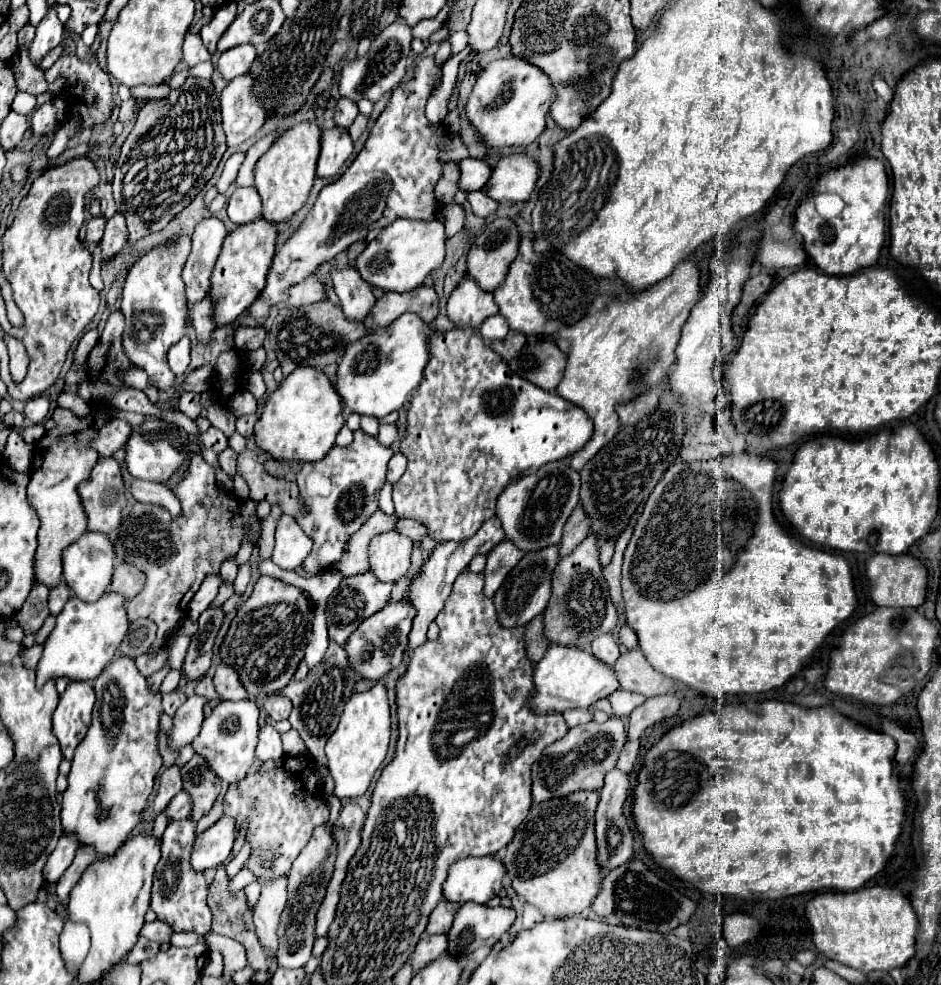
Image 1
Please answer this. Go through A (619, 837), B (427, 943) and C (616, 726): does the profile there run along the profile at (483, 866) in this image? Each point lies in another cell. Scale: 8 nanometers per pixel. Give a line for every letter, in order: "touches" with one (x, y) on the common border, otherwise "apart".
A: apart
B: apart
C: apart

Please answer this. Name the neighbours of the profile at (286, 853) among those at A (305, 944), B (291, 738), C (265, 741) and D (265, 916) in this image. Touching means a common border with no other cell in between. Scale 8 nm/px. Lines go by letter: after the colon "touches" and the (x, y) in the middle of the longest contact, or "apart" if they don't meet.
A: touches (304, 847)
B: touches (293, 755)
C: touches (271, 760)
D: touches (273, 877)

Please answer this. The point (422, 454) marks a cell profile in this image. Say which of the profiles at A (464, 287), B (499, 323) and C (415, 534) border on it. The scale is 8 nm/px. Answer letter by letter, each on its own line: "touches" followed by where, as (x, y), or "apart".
A: touches (465, 328)
B: touches (482, 338)
C: touches (418, 521)

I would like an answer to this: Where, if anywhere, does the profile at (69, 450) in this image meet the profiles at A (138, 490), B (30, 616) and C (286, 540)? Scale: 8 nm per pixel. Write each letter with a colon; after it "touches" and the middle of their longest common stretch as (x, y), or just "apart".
A: apart
B: touches (44, 583)
C: apart

